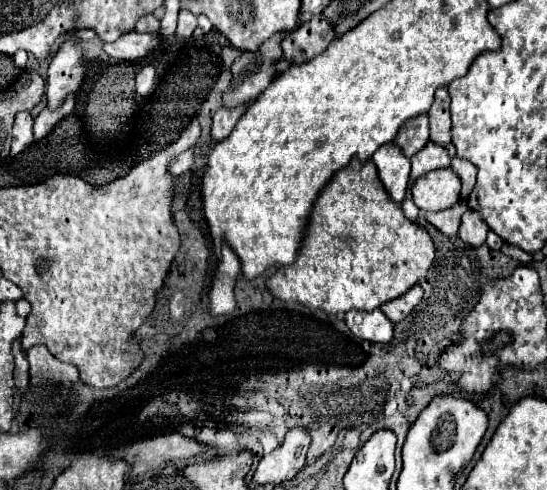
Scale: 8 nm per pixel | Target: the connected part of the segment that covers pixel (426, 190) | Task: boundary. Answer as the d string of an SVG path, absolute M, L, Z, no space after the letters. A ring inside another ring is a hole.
M447 167L421 175L413 185L413 201L421 211L443 211L459 201L461 179Z

